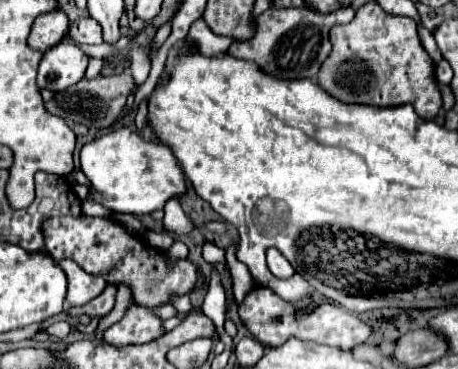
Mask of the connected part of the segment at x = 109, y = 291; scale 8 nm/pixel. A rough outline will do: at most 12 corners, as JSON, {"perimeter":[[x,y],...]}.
{"perimeter":[[117,286],[105,290],[81,308],[67,308],[79,318],[81,314],[105,316],[115,304]]}

